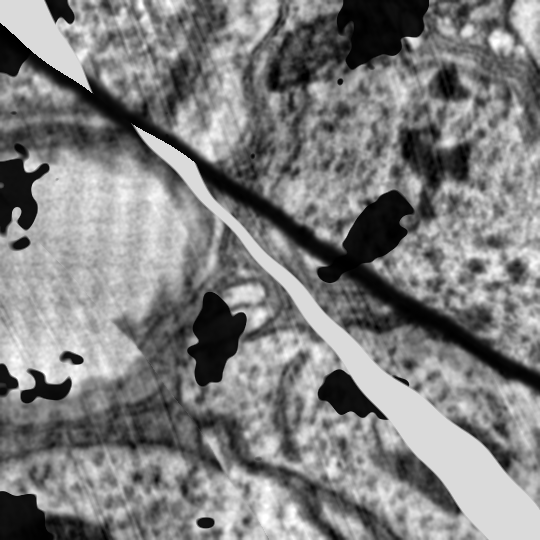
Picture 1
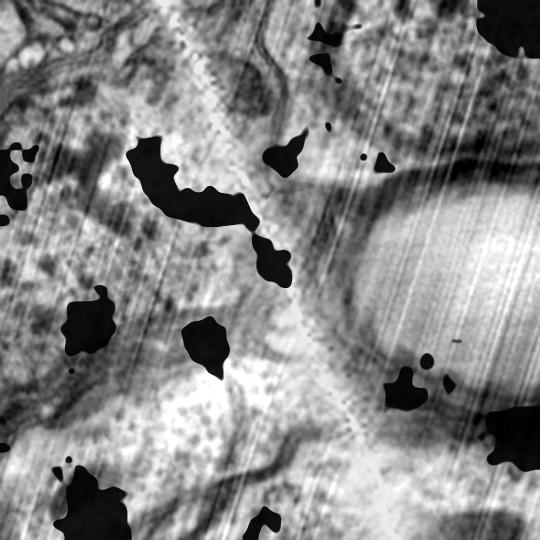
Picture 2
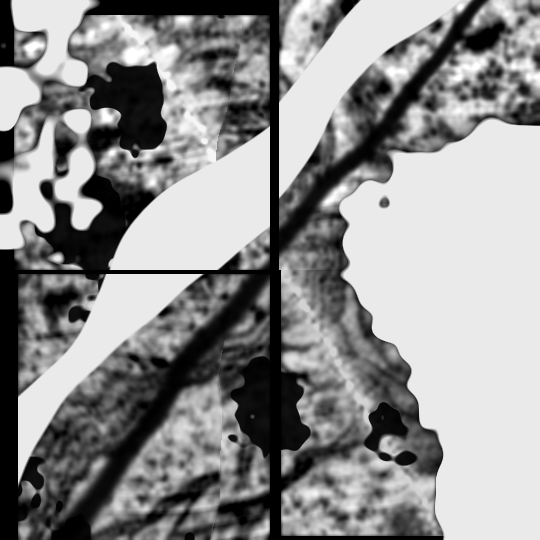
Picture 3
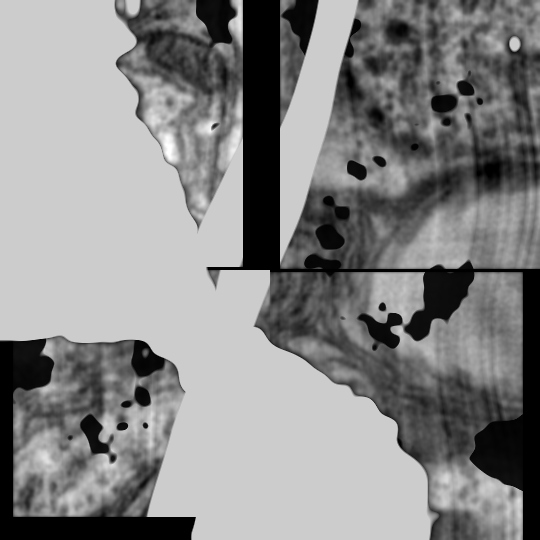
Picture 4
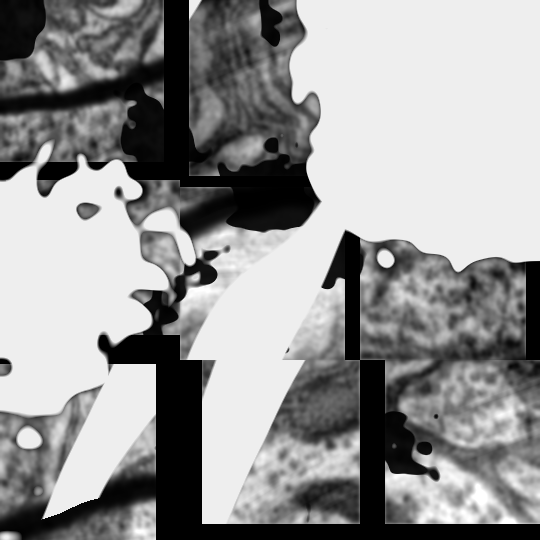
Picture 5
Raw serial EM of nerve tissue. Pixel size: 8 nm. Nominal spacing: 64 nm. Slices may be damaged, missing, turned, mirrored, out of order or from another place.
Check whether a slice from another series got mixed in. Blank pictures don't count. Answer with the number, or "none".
none

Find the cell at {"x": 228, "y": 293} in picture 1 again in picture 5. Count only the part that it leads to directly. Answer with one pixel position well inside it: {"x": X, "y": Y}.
{"x": 245, "y": 152}

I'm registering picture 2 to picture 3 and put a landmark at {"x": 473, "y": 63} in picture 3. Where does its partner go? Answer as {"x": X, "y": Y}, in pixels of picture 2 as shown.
{"x": 445, "y": 30}

